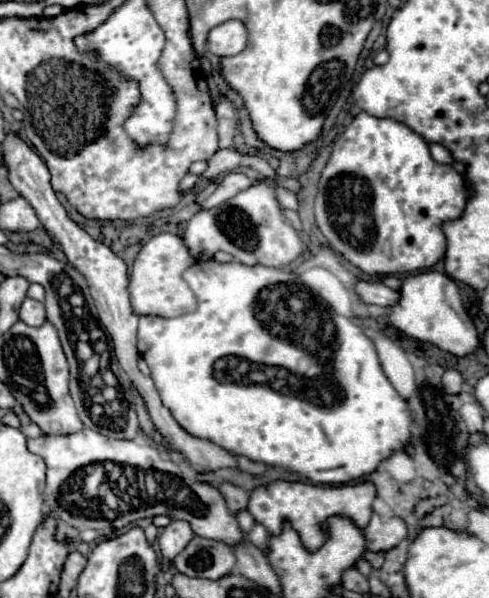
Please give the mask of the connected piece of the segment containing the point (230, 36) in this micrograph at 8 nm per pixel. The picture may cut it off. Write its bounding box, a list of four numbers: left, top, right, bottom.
[207,20,247,58]

